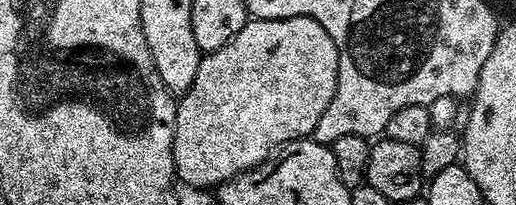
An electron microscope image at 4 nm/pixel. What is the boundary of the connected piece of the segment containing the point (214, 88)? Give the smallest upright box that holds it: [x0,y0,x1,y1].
[174,16,338,188]

